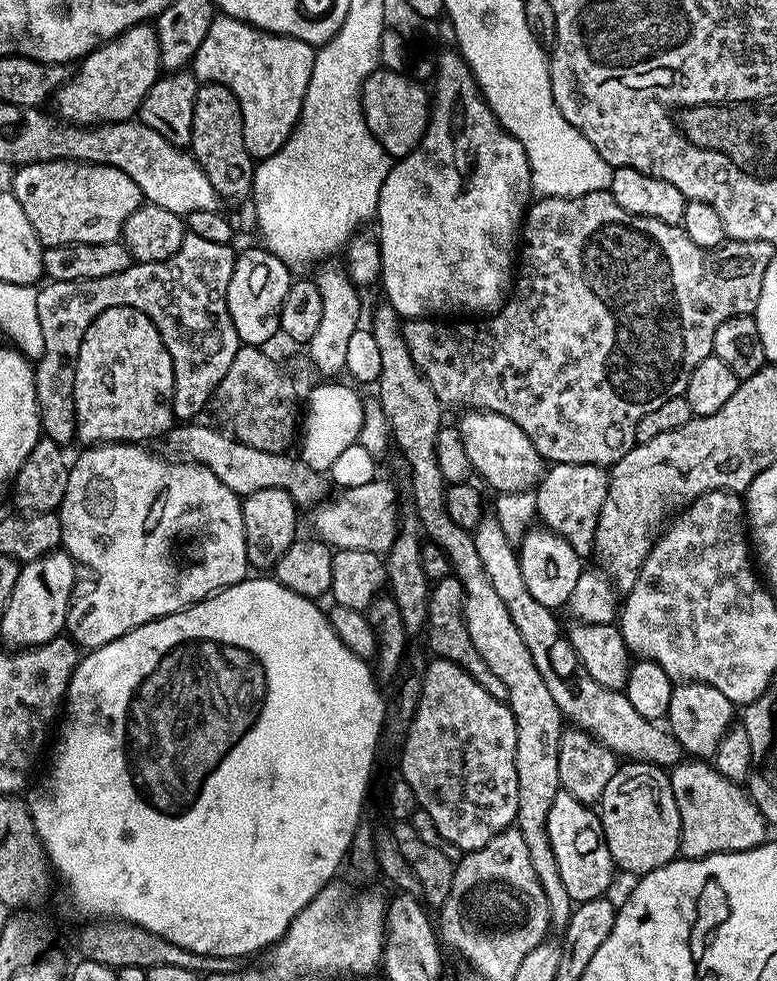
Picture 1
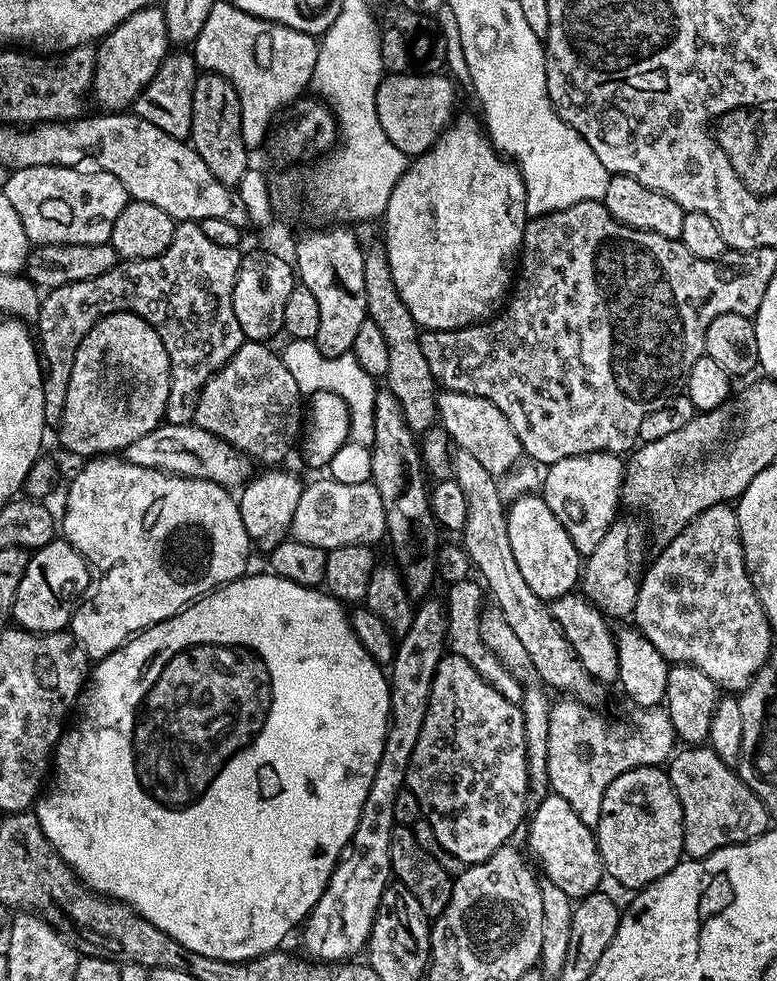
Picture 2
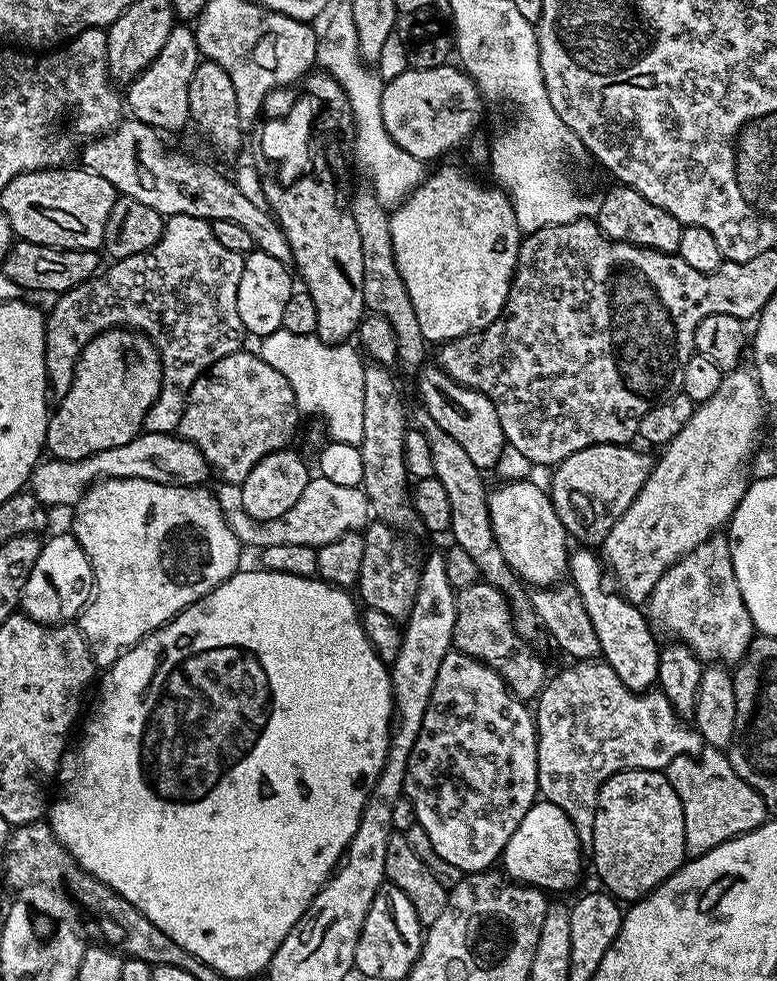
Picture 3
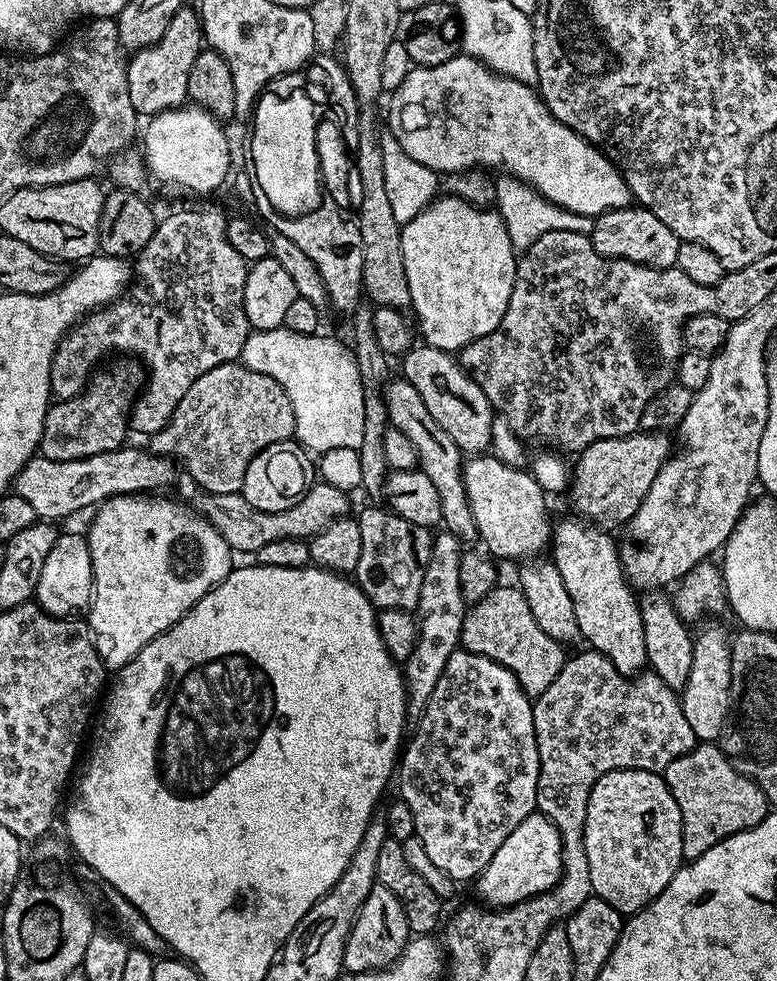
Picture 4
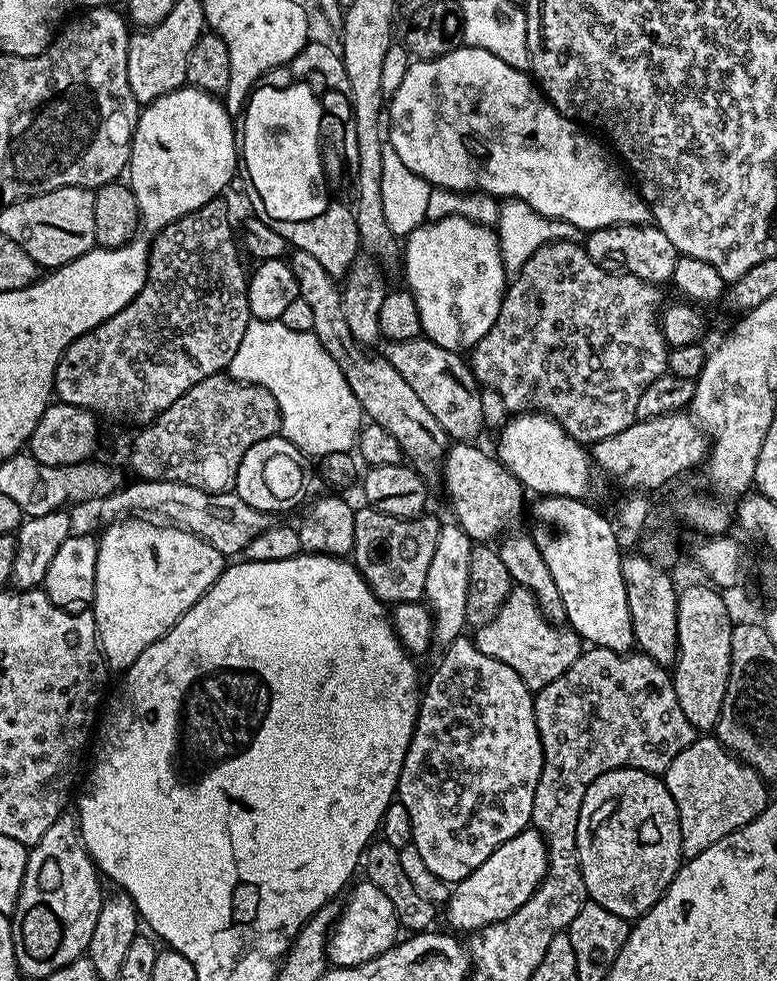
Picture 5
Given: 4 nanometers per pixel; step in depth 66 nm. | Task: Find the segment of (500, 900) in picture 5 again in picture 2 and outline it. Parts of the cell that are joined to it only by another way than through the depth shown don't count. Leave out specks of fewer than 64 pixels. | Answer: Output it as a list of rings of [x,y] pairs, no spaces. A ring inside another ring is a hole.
[[[549,794],[535,805],[536,813],[531,813],[527,821],[528,848],[531,859],[540,863],[539,871],[543,879],[554,882],[567,896],[583,898],[601,887],[600,879],[605,879],[604,864],[600,861],[600,851],[596,845],[596,833],[566,802],[566,798]]]

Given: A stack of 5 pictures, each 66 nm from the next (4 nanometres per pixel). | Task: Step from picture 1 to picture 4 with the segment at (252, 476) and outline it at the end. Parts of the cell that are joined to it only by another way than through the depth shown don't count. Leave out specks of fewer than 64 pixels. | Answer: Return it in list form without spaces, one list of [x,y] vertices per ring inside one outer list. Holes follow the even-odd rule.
[[[121,446],[112,452],[94,454],[90,458],[78,458],[77,460],[51,460],[39,454],[32,457],[22,466],[22,470],[16,475],[14,481],[15,495],[26,498],[30,507],[36,511],[37,517],[44,522],[60,522],[63,516],[72,516],[83,508],[95,509],[111,496],[128,496],[131,494],[148,494],[153,490],[164,490],[176,480],[178,464],[175,459],[159,456],[152,451],[143,448],[128,448]]]

